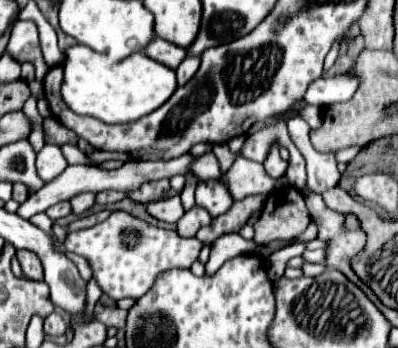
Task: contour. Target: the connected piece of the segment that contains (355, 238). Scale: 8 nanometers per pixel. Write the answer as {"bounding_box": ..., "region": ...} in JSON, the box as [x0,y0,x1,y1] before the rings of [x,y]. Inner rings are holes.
{"bounding_box":[305,194,365,288],"region":[[[307,194],[305,196],[307,208],[311,216],[319,224],[319,240],[327,242],[327,254],[325,254],[325,266],[335,268],[343,272],[347,278],[355,278],[355,286],[361,288],[363,282],[353,274],[349,260],[365,246],[365,234],[361,230],[347,230],[345,228],[345,216],[339,212],[333,212],[325,206],[321,194]]]}

